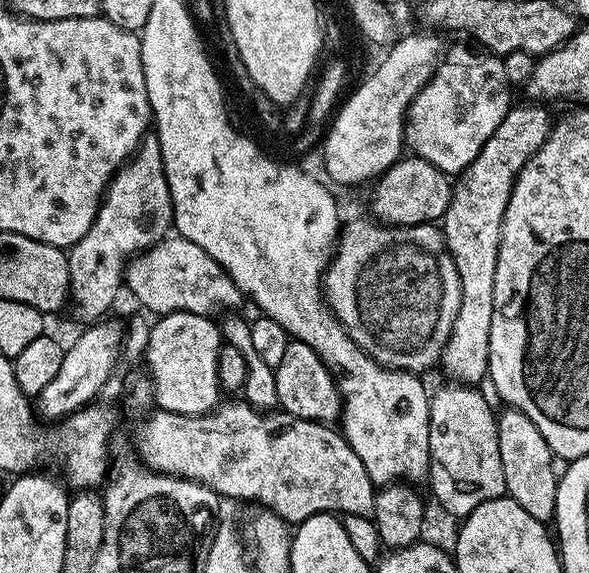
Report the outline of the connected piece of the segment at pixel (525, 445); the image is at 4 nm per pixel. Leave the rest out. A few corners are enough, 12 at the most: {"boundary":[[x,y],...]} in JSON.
{"boundary":[[522,411],[497,416],[505,494],[556,516],[552,449]]}

